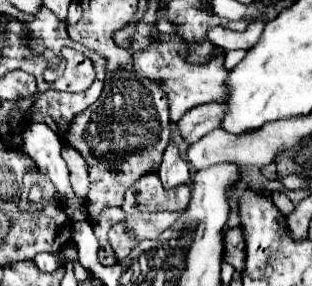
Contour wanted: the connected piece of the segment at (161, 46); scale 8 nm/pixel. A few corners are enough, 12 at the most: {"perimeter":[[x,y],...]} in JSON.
{"perimeter":[[181,38],[133,54],[161,82],[175,124],[193,106],[225,100],[225,56],[185,62]]}

